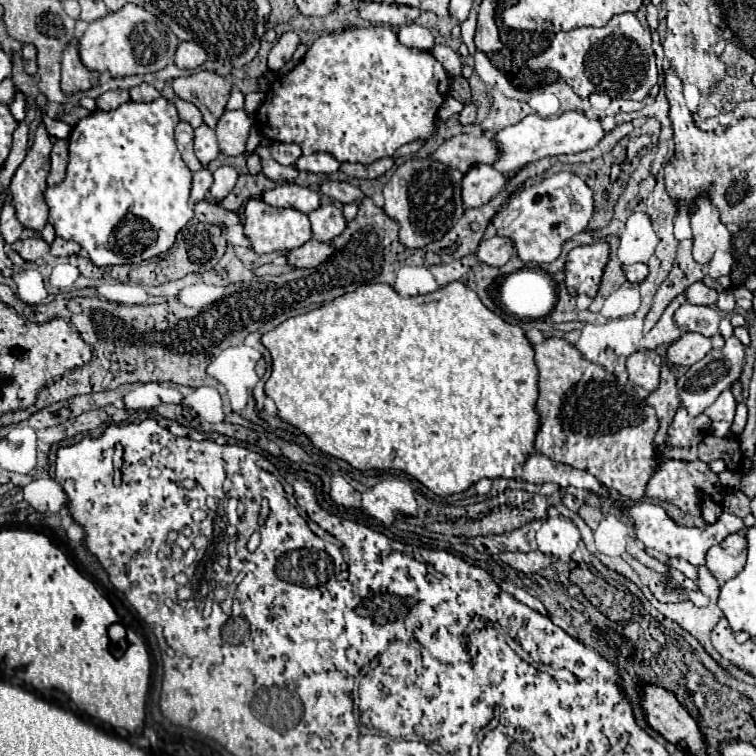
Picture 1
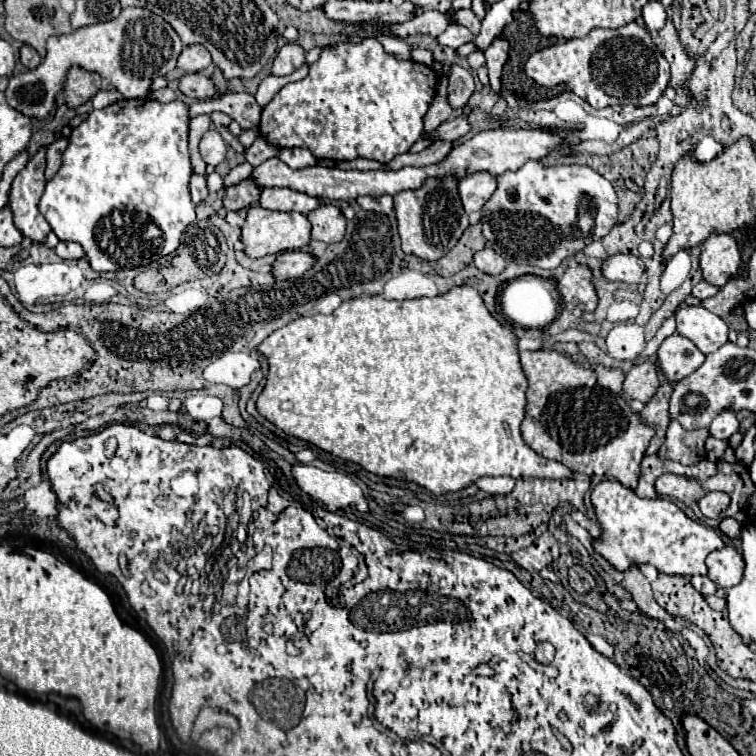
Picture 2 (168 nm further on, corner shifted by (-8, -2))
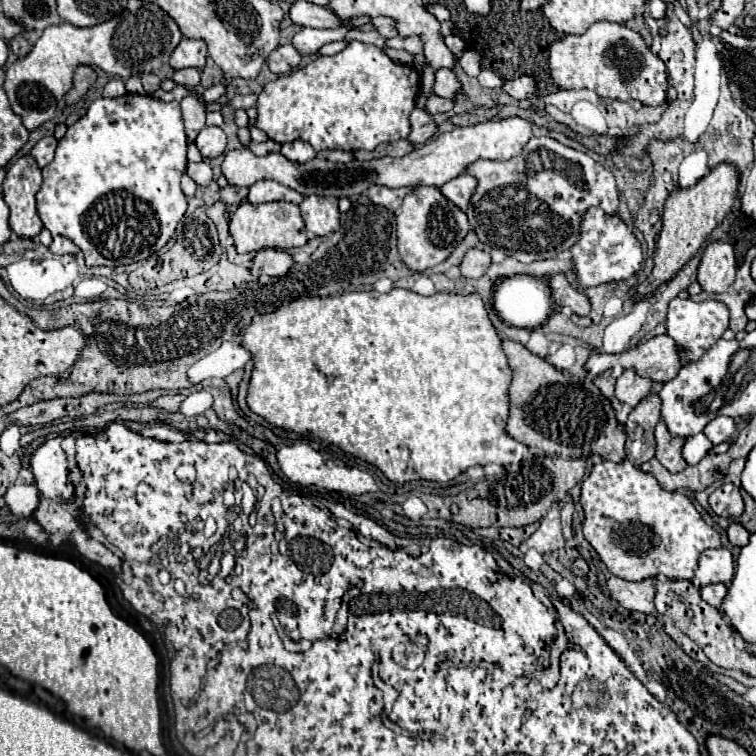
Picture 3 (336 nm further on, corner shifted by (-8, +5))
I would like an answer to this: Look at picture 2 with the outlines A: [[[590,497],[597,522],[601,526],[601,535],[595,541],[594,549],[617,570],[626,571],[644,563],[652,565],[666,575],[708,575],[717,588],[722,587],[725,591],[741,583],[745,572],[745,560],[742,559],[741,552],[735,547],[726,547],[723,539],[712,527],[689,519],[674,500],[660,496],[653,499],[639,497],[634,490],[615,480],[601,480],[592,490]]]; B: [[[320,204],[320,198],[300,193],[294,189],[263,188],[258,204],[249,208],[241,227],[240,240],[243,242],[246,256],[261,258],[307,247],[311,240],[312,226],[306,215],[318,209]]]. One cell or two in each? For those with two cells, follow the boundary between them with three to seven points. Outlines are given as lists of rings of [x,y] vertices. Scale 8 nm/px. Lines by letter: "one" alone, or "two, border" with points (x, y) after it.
A: two, border (725, 546), (713, 550), (705, 558), (707, 574)
B: two, border (257, 204), (274, 210), (301, 212), (305, 216)

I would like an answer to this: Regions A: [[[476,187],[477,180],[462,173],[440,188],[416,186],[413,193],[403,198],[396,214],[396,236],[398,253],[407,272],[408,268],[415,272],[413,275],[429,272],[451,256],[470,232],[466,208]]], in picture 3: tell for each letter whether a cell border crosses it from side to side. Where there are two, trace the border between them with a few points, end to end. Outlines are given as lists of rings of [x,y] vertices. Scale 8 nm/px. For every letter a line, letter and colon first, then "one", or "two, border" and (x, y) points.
A: two, border (439, 188), (440, 192), (449, 201), (465, 211)

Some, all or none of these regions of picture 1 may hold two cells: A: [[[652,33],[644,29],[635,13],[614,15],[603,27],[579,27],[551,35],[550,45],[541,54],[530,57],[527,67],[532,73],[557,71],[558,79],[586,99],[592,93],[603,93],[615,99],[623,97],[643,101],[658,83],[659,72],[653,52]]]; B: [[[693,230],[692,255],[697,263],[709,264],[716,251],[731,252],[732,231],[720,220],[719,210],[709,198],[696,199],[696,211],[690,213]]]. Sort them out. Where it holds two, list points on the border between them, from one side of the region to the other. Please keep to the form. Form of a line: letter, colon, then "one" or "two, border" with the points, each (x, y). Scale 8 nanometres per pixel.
A: one
B: one

